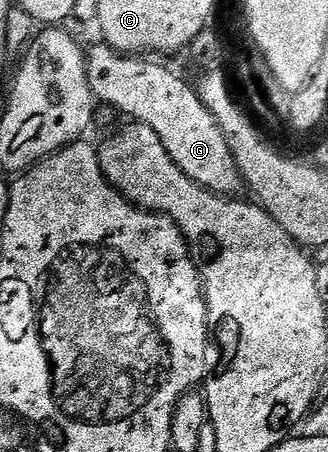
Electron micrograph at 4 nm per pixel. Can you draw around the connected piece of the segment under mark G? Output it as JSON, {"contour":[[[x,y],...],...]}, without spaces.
{"contour":[[[99,42],[95,49],[86,53],[89,86],[96,101],[112,104],[127,118],[134,118],[140,124],[148,124],[161,138],[161,146],[169,150],[169,158],[181,166],[183,173],[202,188],[218,192],[221,196],[231,196],[245,181],[217,126],[217,118],[203,105],[198,91],[191,88],[171,68],[154,64],[154,59],[139,54],[116,52],[105,42]]]}

